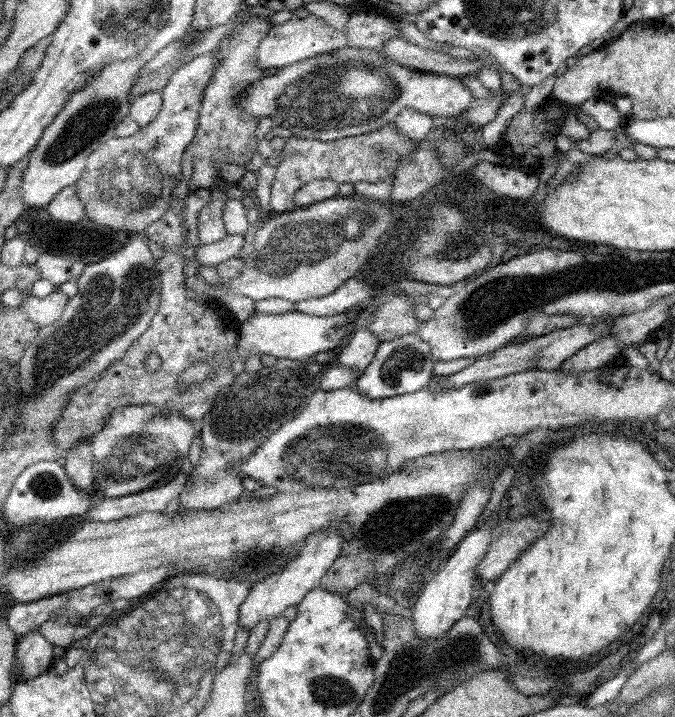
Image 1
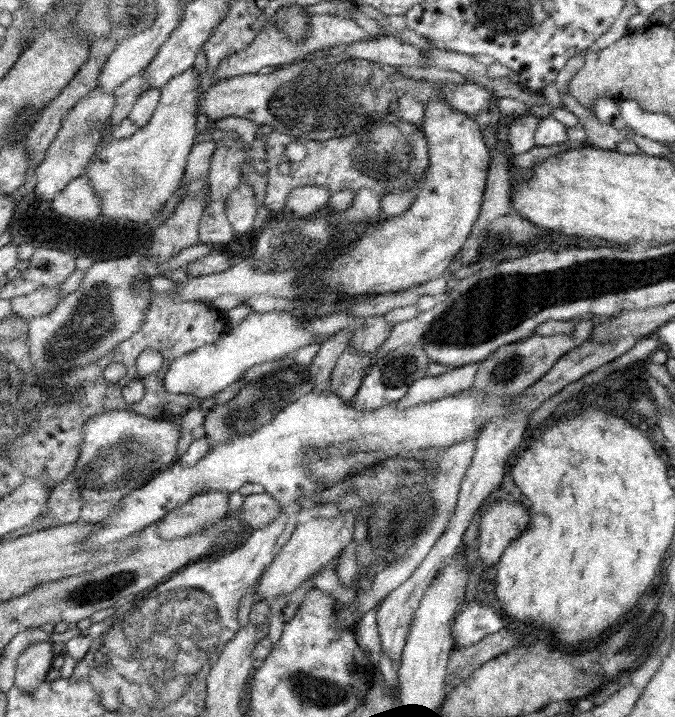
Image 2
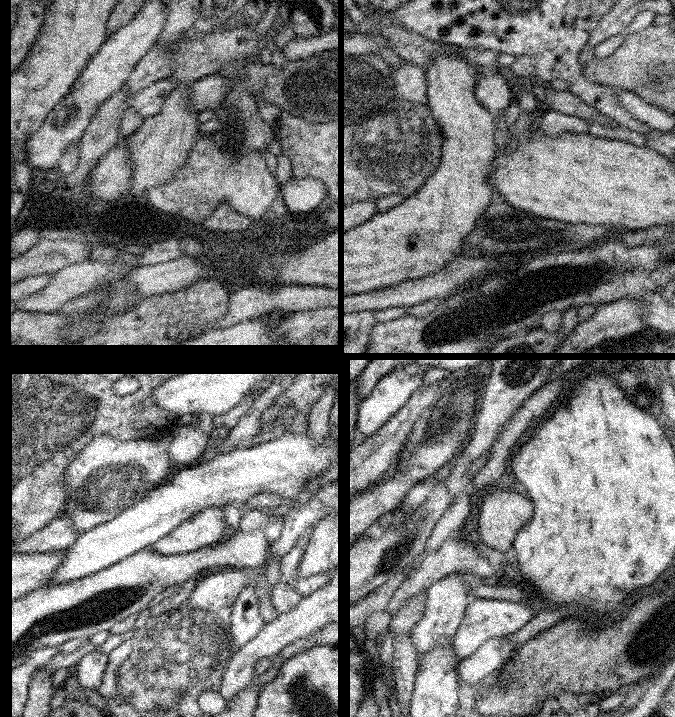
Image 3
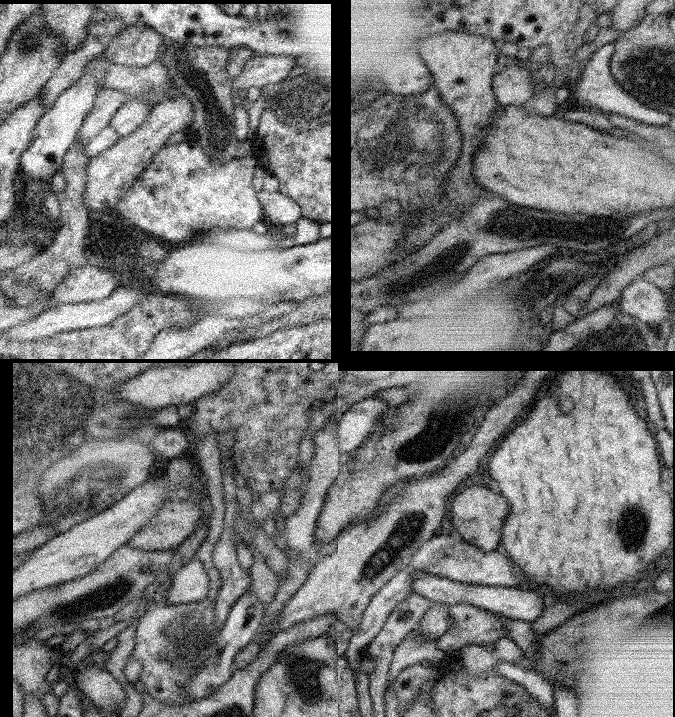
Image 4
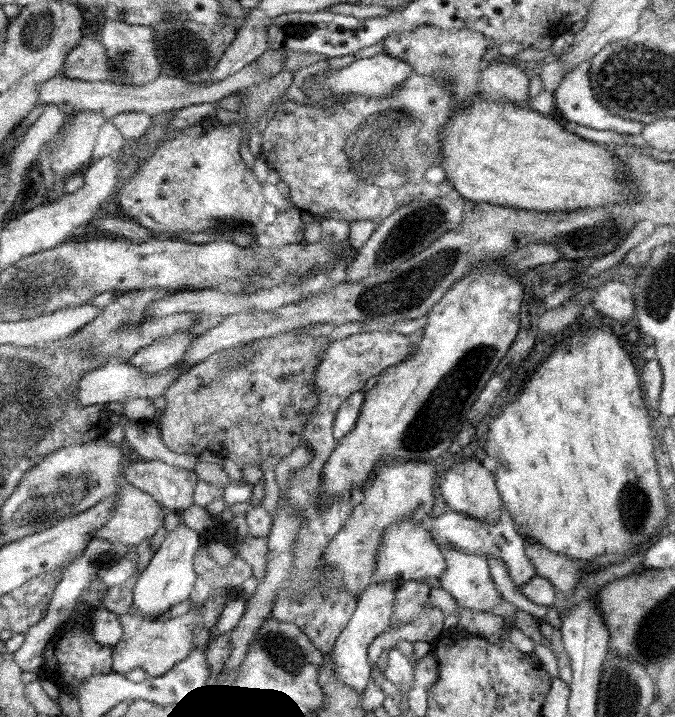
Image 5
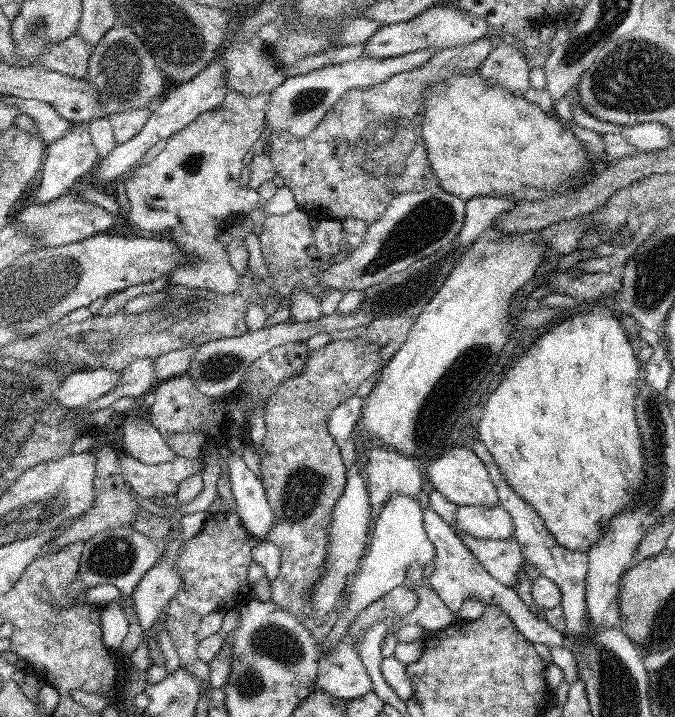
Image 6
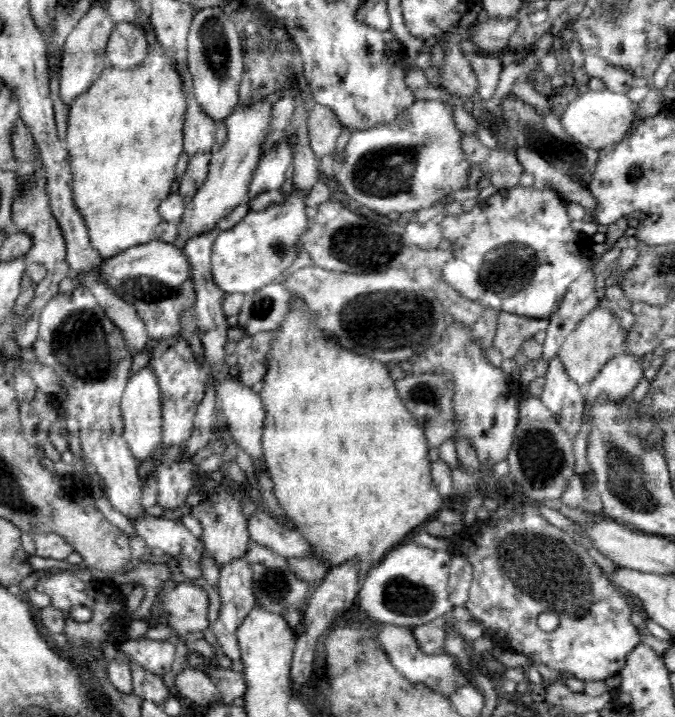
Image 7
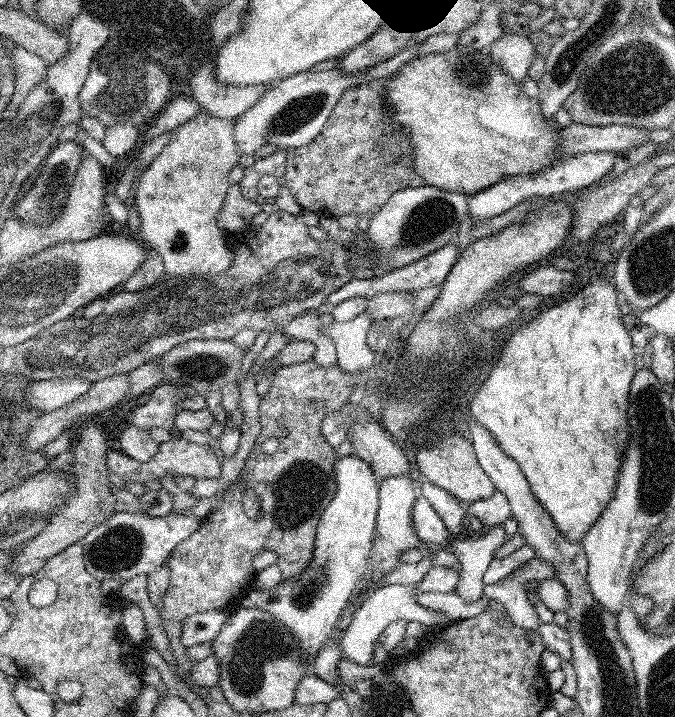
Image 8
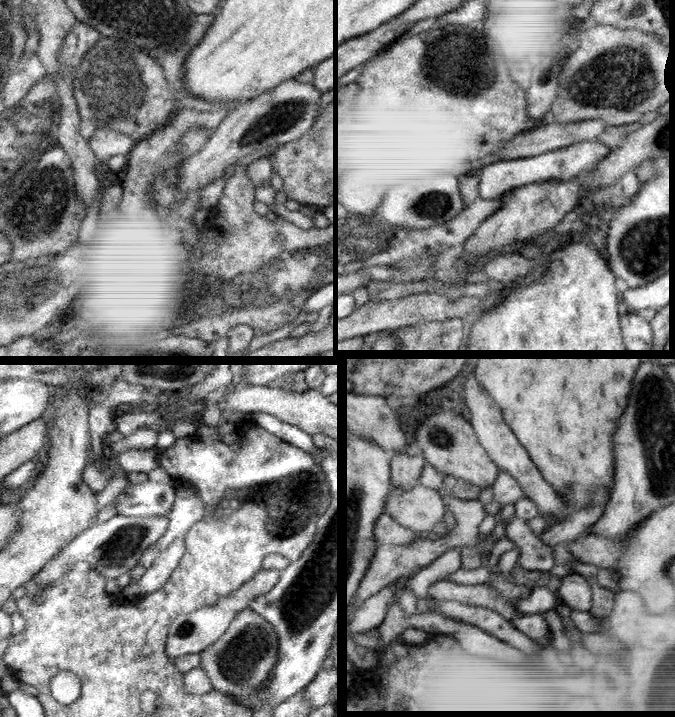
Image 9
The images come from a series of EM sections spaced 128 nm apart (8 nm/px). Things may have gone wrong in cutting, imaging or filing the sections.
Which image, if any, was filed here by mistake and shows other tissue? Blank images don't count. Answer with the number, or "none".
7

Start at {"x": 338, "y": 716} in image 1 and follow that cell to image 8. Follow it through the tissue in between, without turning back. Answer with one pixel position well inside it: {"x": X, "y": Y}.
{"x": 261, "y": 665}

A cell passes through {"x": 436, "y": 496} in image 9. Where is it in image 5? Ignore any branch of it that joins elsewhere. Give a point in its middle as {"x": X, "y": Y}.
{"x": 467, "y": 578}

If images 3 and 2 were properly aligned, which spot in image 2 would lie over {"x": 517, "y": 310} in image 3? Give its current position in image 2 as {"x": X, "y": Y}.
{"x": 511, "y": 316}

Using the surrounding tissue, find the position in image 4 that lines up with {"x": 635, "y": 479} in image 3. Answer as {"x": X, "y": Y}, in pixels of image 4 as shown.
{"x": 621, "y": 490}

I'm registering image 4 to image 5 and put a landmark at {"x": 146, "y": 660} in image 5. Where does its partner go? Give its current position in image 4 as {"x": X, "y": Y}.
{"x": 159, "y": 664}

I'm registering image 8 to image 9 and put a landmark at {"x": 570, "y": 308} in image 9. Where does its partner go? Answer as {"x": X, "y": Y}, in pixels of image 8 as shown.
{"x": 576, "y": 317}

